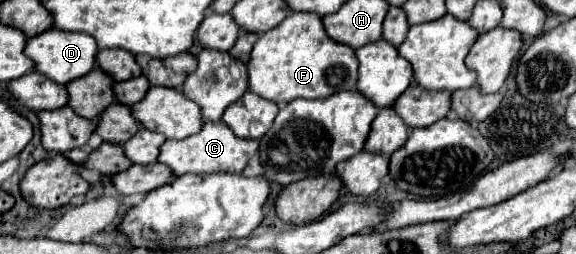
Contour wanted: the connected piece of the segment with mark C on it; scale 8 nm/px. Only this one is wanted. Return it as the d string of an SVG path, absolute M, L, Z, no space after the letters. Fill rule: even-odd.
M204 121L200 133L190 135L180 141L164 141L160 147L158 163L164 163L172 169L172 175L196 173L196 175L210 175L210 173L242 173L248 159L258 151L258 139L240 139L236 137L224 123Z

